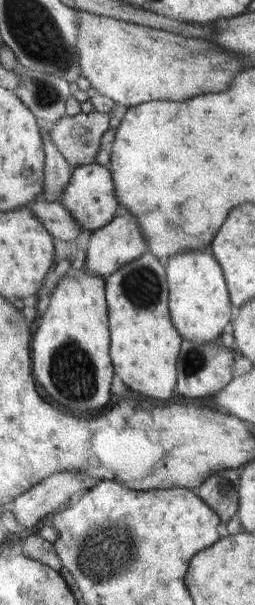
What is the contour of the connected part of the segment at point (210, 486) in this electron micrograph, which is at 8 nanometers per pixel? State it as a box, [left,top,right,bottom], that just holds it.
[195,470,239,523]

